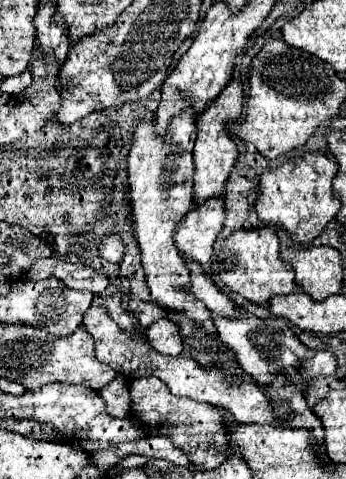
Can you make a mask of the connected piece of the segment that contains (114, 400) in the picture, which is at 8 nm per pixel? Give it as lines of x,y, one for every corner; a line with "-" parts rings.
117,375
109,385
105,385
99,395
105,401
105,409
111,417
119,417
119,419
127,419
129,417
129,389
127,389
127,379

